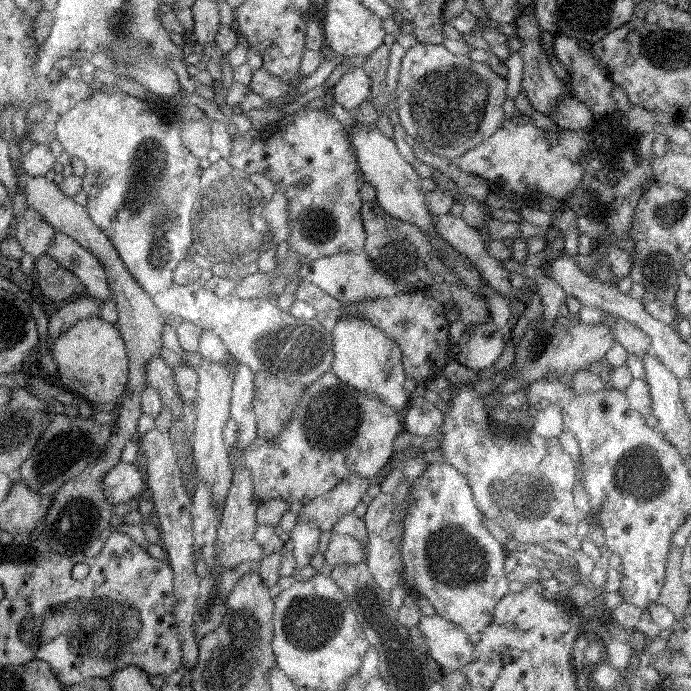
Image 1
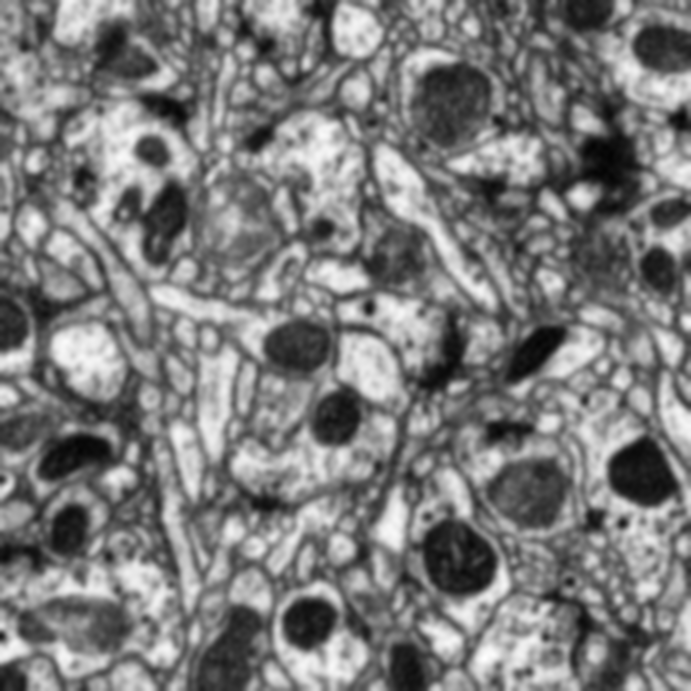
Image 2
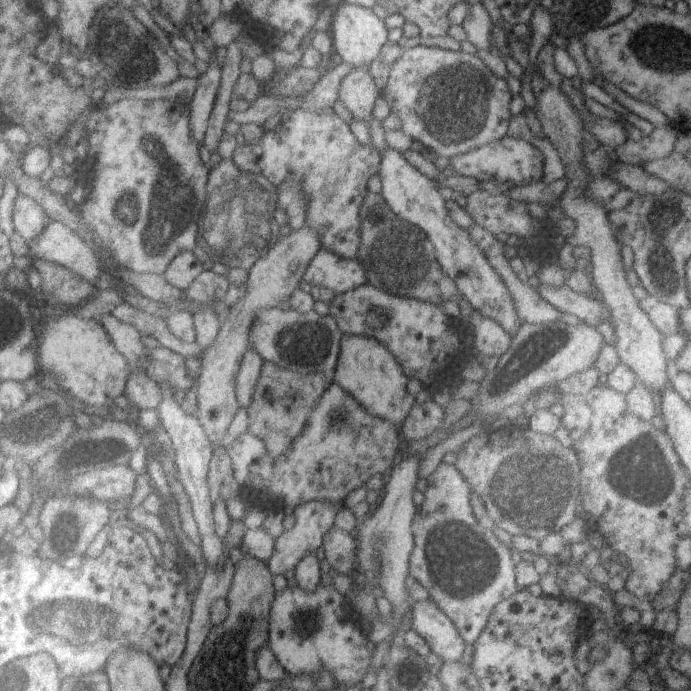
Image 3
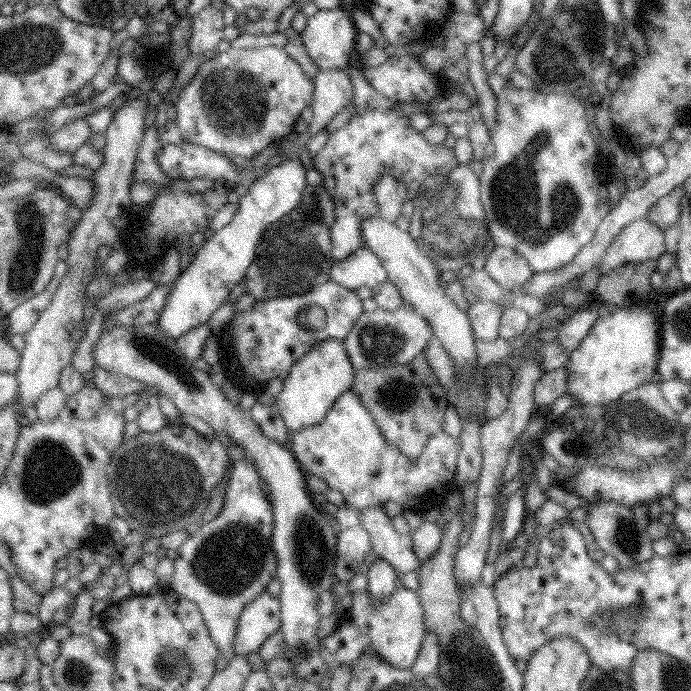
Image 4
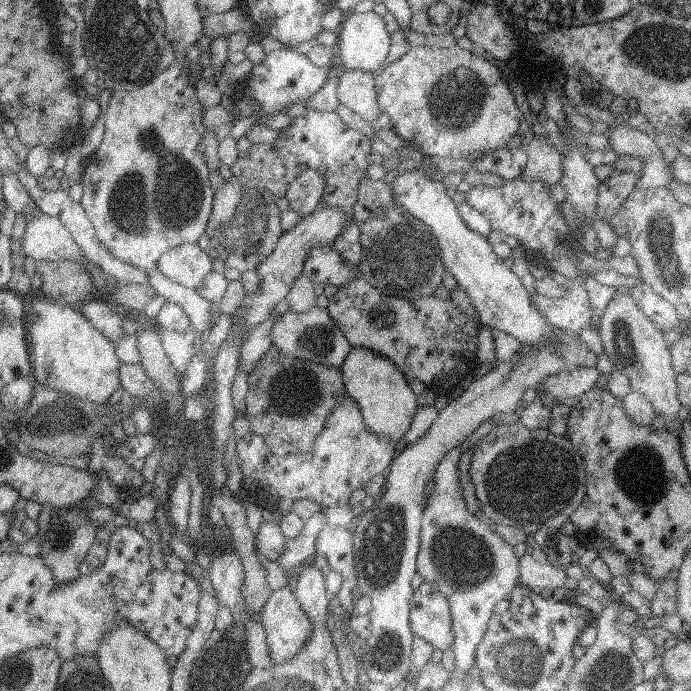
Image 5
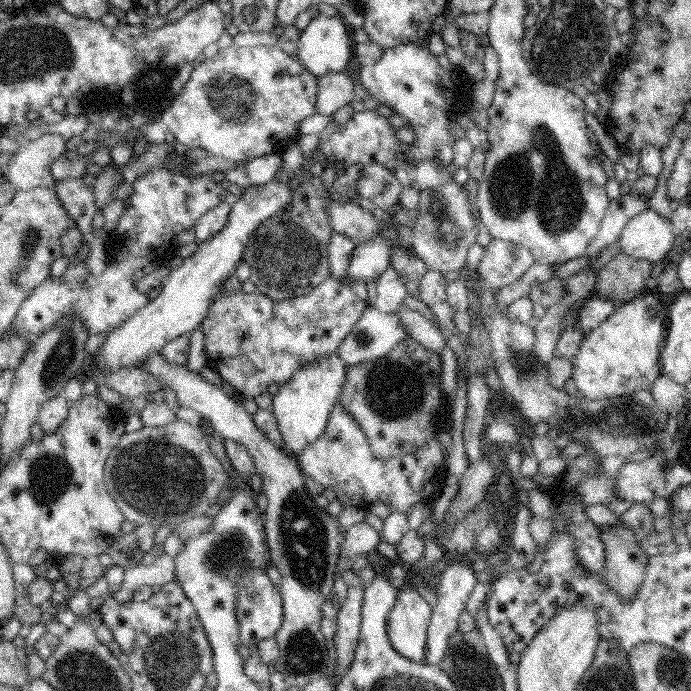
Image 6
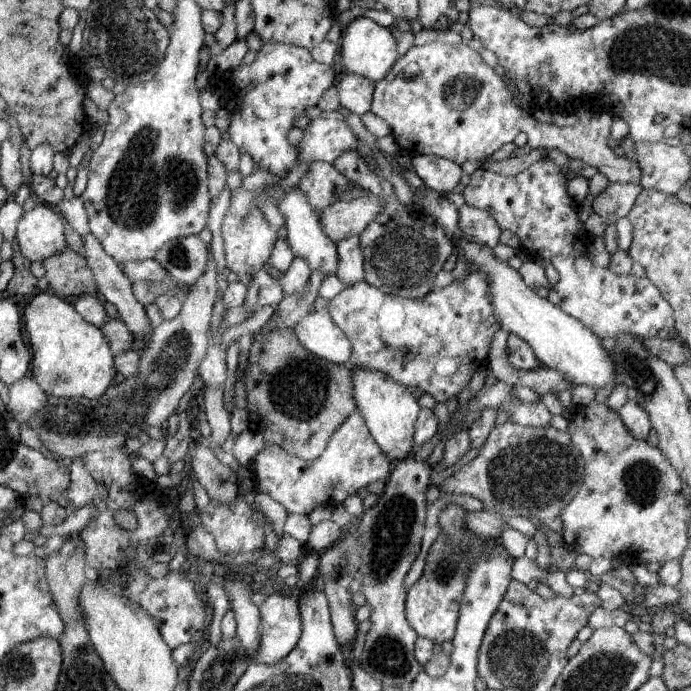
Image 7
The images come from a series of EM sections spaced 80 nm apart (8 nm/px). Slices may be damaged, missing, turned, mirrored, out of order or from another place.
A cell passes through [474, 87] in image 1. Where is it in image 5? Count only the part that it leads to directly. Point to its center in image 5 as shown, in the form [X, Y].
[449, 103]

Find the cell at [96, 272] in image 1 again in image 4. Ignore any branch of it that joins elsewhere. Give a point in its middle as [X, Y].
[639, 241]

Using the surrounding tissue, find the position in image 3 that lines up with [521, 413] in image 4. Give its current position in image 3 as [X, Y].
[169, 413]

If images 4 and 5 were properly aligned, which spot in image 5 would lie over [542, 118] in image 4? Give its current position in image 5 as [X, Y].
[148, 118]

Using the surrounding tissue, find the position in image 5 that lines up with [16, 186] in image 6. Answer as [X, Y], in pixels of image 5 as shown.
[674, 186]

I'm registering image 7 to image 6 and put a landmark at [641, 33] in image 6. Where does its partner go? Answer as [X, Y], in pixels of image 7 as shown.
[49, 33]

